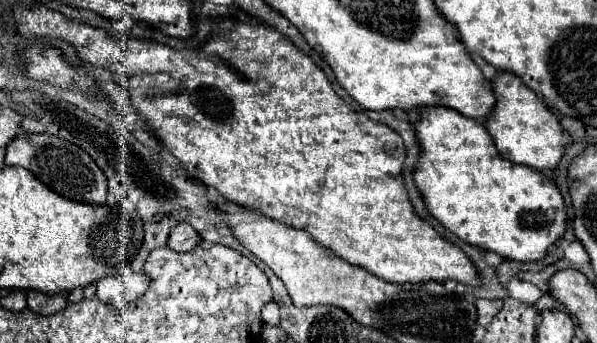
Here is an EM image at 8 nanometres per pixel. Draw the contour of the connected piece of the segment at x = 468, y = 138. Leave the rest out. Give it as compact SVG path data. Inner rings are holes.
M433 106L419 110L421 122L413 124L421 140L421 160L415 170L415 182L423 192L427 210L453 234L457 234L467 244L485 248L489 252L501 254L507 260L537 262L543 260L549 248L563 238L569 224L569 208L551 178L533 168L519 168L517 164L503 160L497 154L495 142L487 128L471 120L457 110Z

